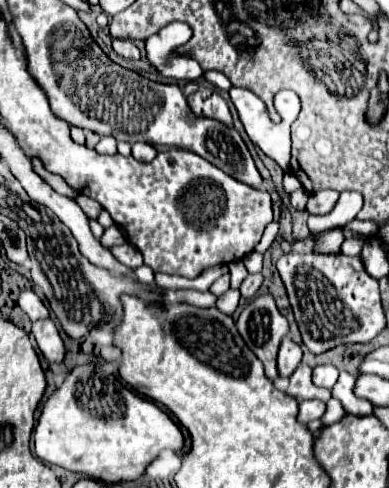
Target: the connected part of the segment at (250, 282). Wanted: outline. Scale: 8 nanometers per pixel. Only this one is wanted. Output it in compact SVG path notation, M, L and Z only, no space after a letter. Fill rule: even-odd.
M248 275L240 287L240 293L244 299L254 299L258 289L262 285L262 275Z

